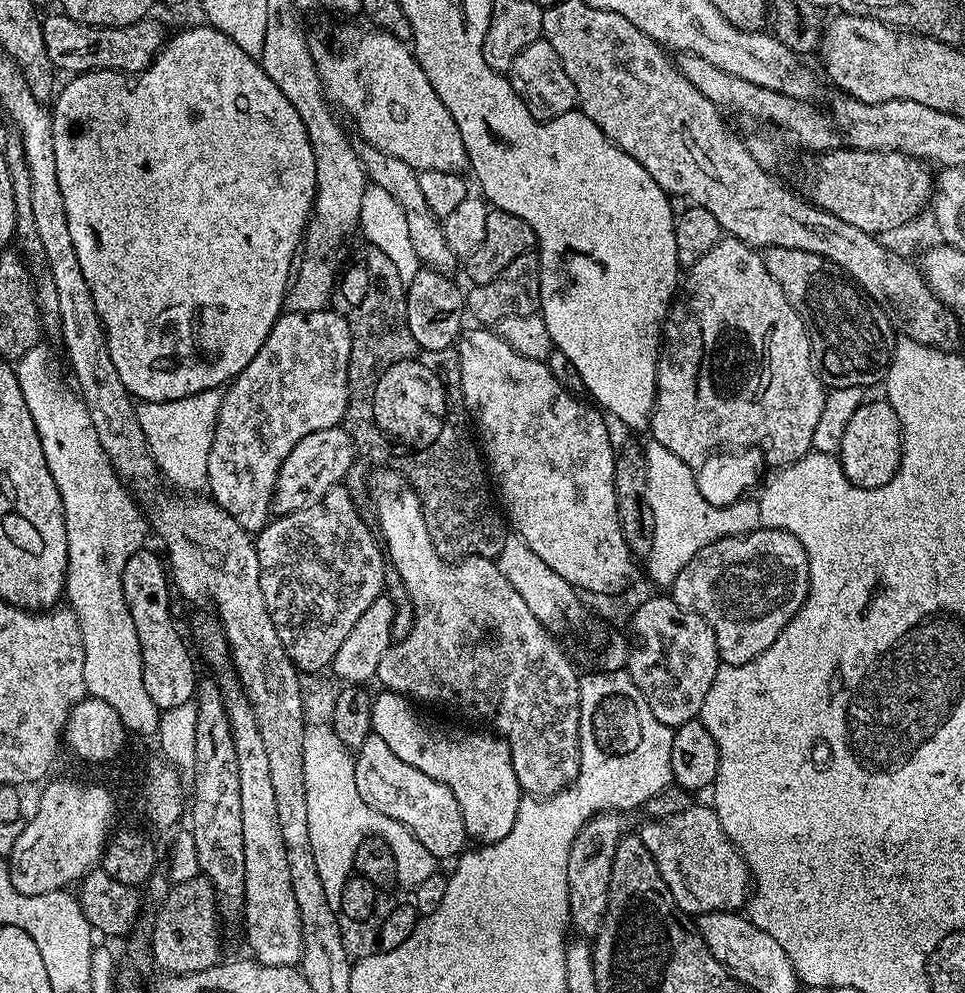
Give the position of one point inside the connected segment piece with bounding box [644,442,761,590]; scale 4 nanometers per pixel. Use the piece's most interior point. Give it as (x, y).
(683, 521)

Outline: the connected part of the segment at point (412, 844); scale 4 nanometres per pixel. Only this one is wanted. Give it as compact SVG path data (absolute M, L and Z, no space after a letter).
M309 723L304 730L302 738L302 762L305 770L307 817L309 819L310 847L314 852L315 865L318 866L318 875L322 880L322 891L326 893L326 902L330 906L339 909L342 902L342 890L346 882L354 875L354 854L358 854L358 846L367 836L380 836L393 851L394 860L398 864L397 885L402 889L414 890L422 886L422 882L430 875L438 872L438 857L430 854L418 838L402 822L398 822L389 816L383 816L378 810L371 808L365 802L360 793L360 781L358 779L358 764L353 753L342 742L338 742L338 736L334 734L331 723L324 724Z

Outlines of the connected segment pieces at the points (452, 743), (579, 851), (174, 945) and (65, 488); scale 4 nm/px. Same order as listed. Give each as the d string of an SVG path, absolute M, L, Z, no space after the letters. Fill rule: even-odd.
M380 690L372 697L372 730L382 738L402 762L410 762L414 770L422 770L434 782L442 782L458 798L462 822L469 837L481 845L493 844L514 826L522 799L520 783L514 774L514 762L503 736L491 731L467 732L464 728L443 728L431 724L408 697ZM417 708L417 709L416 709Z
M613 813L593 816L580 828L575 836L567 859L568 914L570 924L581 937L595 938L603 924L608 905L608 887L613 869L614 853L622 829Z
M203 875L190 882L172 884L166 898L155 909L156 924L152 928L150 956L164 974L189 976L191 972L206 970L221 963L220 922L222 915L214 886Z
M41 342L26 350L26 354L15 361L14 367L22 398L26 398L30 418L34 418L34 426L42 442L42 454L46 454L46 466L62 498L68 543L66 600L78 618L82 636L96 636L96 640L100 640L100 636L108 636L108 640L138 640L138 630L134 630L134 618L130 618L122 590L122 574L126 570L126 562L130 562L133 554L145 547L144 539L150 536L150 525L141 505L112 469L106 450L102 450L98 442L98 434L94 434L94 422L90 422L88 408L71 387L68 389L64 385L56 369L56 360L46 344Z

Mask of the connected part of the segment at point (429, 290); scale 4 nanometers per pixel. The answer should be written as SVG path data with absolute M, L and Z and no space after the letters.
M427 266L421 267L418 274L406 286L408 305L406 318L410 326L410 334L414 334L414 342L426 350L435 352L449 351L460 339L466 322L466 296L458 285L452 281L451 275L439 272Z

